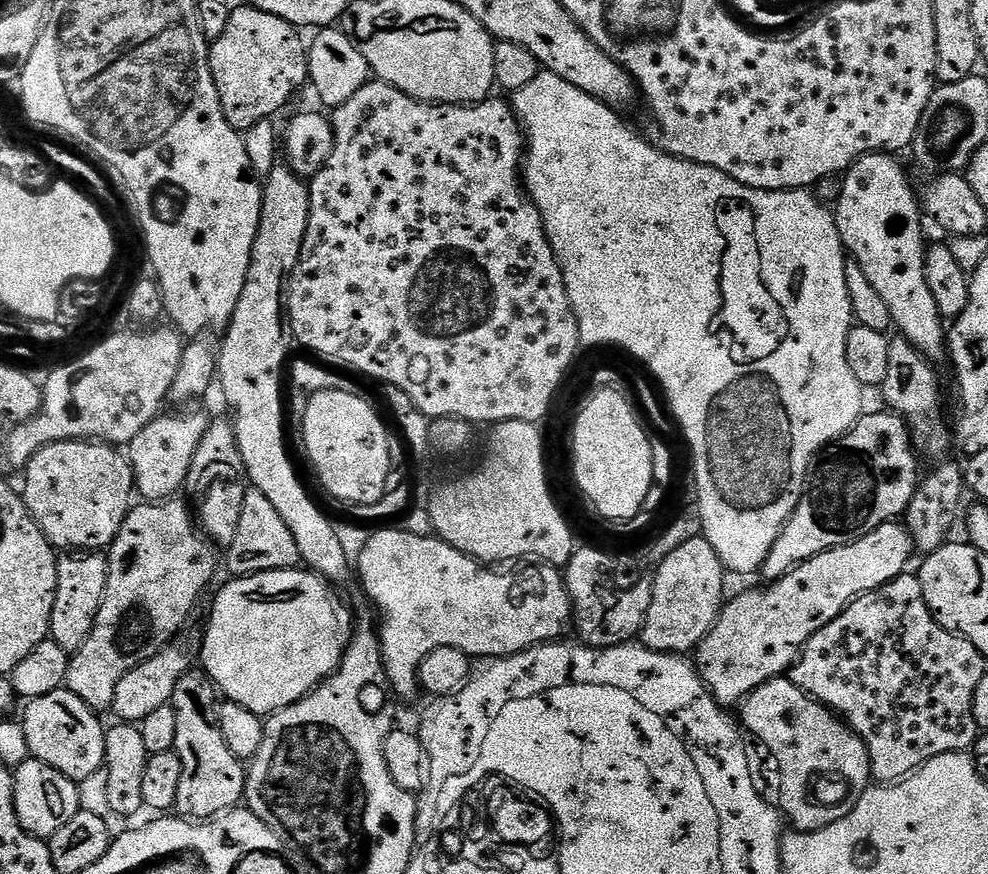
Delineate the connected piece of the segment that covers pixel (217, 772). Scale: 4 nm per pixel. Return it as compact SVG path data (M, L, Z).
M196 675L182 677L172 695L171 706L174 714L178 714L178 738L174 750L182 762L174 812L185 820L211 822L244 800L246 768L241 760L230 754L230 746L226 746L222 738L216 685L207 675Z

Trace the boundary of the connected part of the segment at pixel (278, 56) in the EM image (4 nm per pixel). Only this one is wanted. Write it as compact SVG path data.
M251 6L232 8L230 22L226 22L226 30L222 38L211 41L208 49L210 70L214 74L214 86L218 86L218 98L222 102L222 114L226 122L235 132L249 132L258 122L272 120L275 112L280 112L292 100L292 95L300 87L309 83L308 49L303 40L301 29L290 22L278 18L269 12L263 12Z

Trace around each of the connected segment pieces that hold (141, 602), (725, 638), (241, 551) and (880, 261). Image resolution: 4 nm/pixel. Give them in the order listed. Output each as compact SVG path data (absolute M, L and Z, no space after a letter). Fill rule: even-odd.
M169 498L163 502L137 503L122 522L116 540L107 549L108 577L104 601L98 610L94 630L90 630L90 638L86 638L77 652L71 653L66 681L68 691L78 694L78 698L82 698L82 702L97 714L111 709L114 690L129 670L154 658L154 654L181 635L183 624L191 618L196 603L203 598L216 572L216 556L208 549L209 541L198 531L189 505L181 500Z
M889 522L878 526L866 538L858 538L846 546L826 550L814 558L796 565L782 579L769 583L768 588L756 588L753 592L744 592L727 601L720 610L716 625L708 631L706 638L694 653L694 664L698 669L705 688L712 693L716 703L721 706L739 705L758 686L783 677L800 658L800 653L808 639L822 626L834 622L844 613L844 609L853 600L876 592L883 584L889 584L894 578L905 575L908 559L914 556L912 536L907 527L900 522Z
M255 490L245 491L242 502L242 518L238 518L238 534L232 544L227 545L228 568L233 577L251 576L253 572L269 572L294 568L301 563L298 546L294 546L294 538L290 530L286 530L286 522L278 518L278 510L270 506L268 499Z
M869 154L861 156L859 160L853 163L852 167L848 169L846 175L843 177L844 185L840 188L840 201L834 204L834 215L836 217L836 225L840 231L840 237L844 243L847 255L851 257L856 265L862 270L862 274L866 274L866 279L870 281L870 286L874 286L874 290L878 290L878 294L882 298L882 302L886 302L886 306L890 310L890 318L892 319L895 331L903 339L907 340L925 360L935 362L935 360L944 360L946 356L946 324L942 319L940 311L938 310L938 302L934 302L934 294L930 294L930 286L926 286L926 274L924 273L924 266L926 263L926 243L924 244L924 228L920 225L922 221L922 208L918 203L918 196L912 193L912 188L908 185L908 178L904 174L904 168L899 164L899 159L893 158L888 154Z

